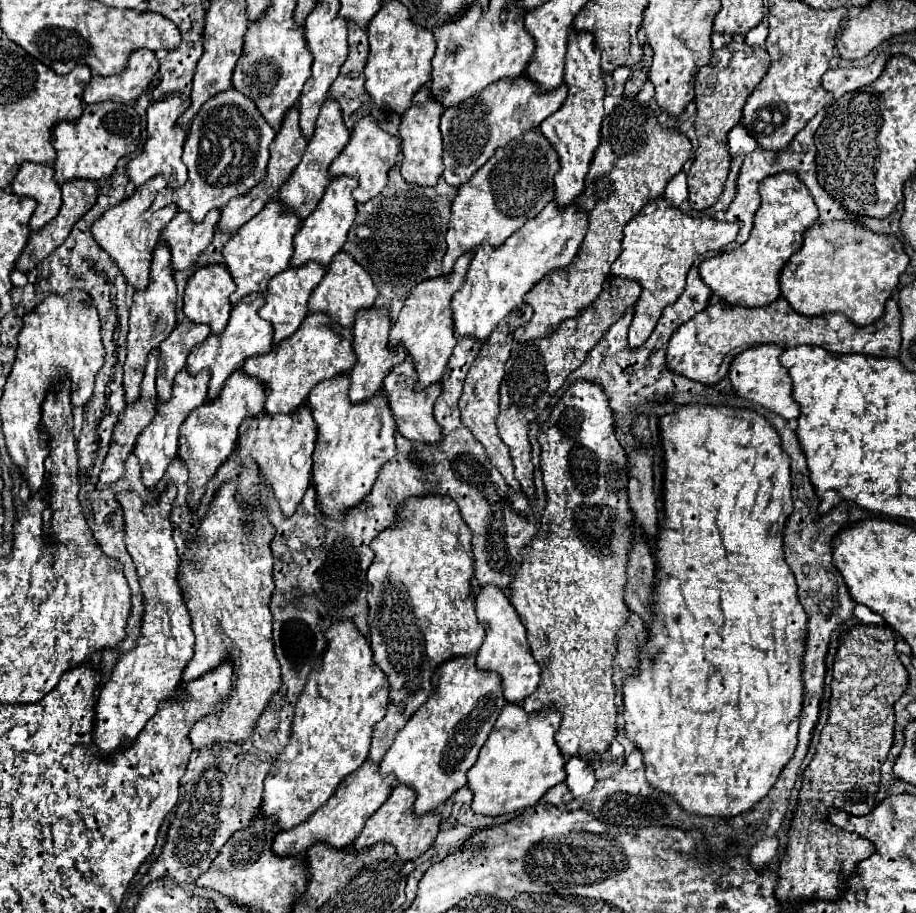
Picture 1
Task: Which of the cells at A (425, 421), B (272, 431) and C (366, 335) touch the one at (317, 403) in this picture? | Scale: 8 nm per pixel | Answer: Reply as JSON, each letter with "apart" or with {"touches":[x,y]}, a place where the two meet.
{"A":{"touches":[390,410]},"B":{"touches":[315,440]},"C":{"touches":[357,402]}}

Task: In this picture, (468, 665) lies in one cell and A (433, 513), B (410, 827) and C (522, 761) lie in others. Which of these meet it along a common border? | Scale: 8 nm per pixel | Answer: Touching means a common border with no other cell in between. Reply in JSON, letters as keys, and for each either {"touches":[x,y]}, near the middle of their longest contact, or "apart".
{"A":{"touches":[434,673]},"B":{"touches":[414,800]},"C":{"touches":[482,745]}}

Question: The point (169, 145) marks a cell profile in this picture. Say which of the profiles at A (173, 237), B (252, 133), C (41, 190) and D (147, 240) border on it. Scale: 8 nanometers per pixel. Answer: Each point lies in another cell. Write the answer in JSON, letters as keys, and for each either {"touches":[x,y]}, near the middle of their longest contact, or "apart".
{"A":"apart","B":{"touches":[183,163]},"C":"apart","D":{"touches":[154,177]}}

